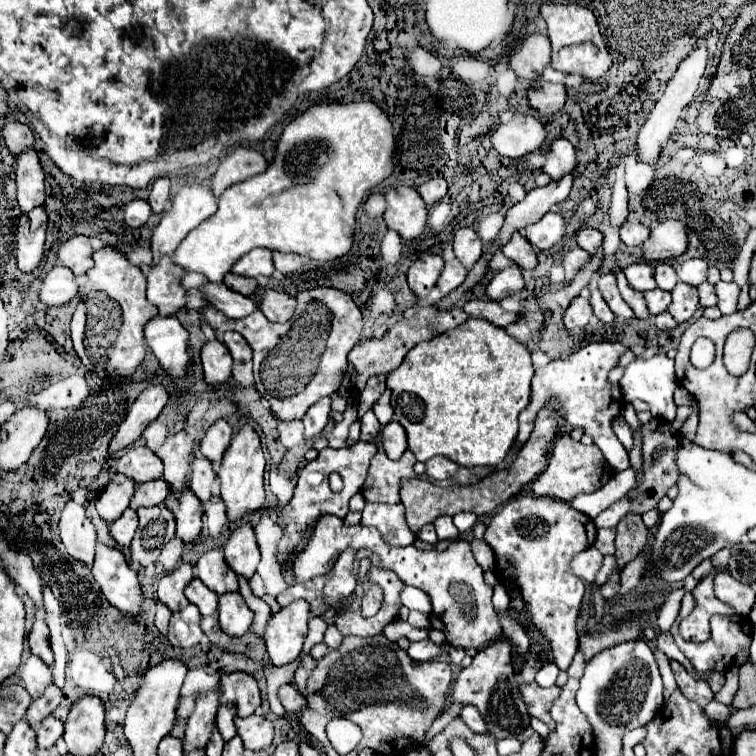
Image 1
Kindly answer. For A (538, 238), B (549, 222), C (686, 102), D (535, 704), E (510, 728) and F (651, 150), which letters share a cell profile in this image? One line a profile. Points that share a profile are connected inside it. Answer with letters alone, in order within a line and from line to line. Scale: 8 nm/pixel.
A B
C F
D
E

